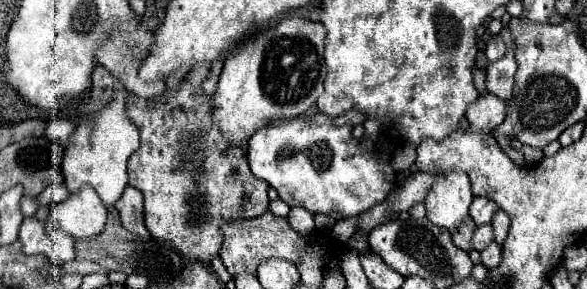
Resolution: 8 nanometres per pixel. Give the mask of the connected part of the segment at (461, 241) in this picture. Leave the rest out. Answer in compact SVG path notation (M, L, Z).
M466 217L466 221L462 221L462 225L452 231L452 241L454 241L454 245L458 245L460 249L470 251L470 249L472 249L472 243L470 243L470 241L472 241L474 229L476 229L474 221L472 221L470 217Z

